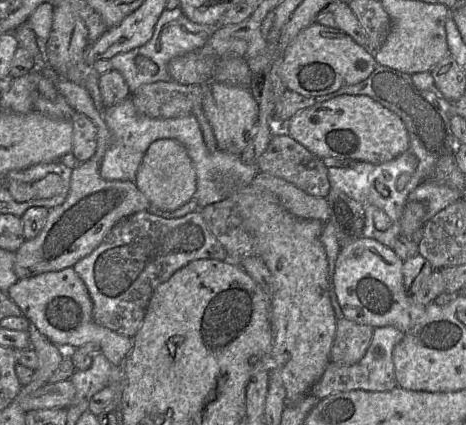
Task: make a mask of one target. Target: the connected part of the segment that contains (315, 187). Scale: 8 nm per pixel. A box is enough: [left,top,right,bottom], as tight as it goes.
[257,130,331,198]

